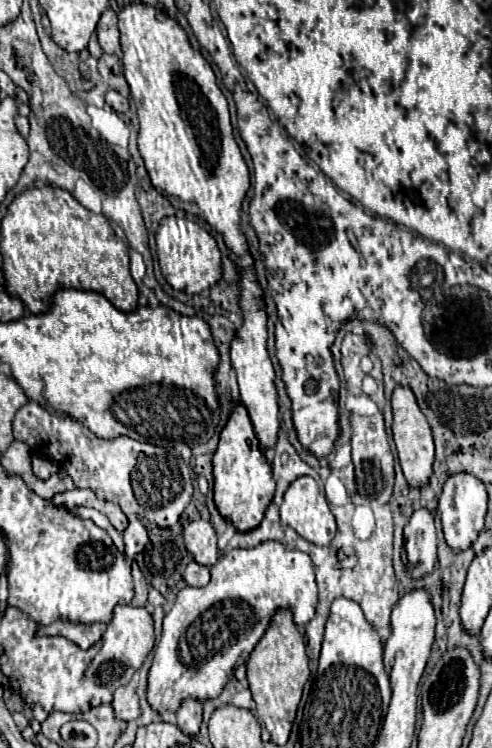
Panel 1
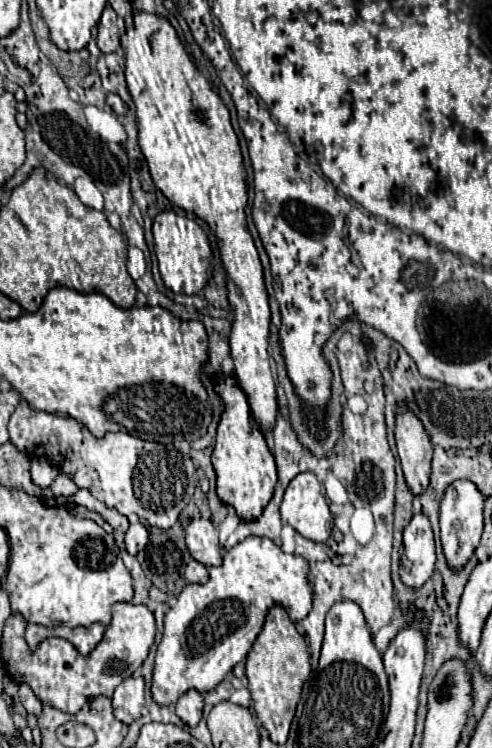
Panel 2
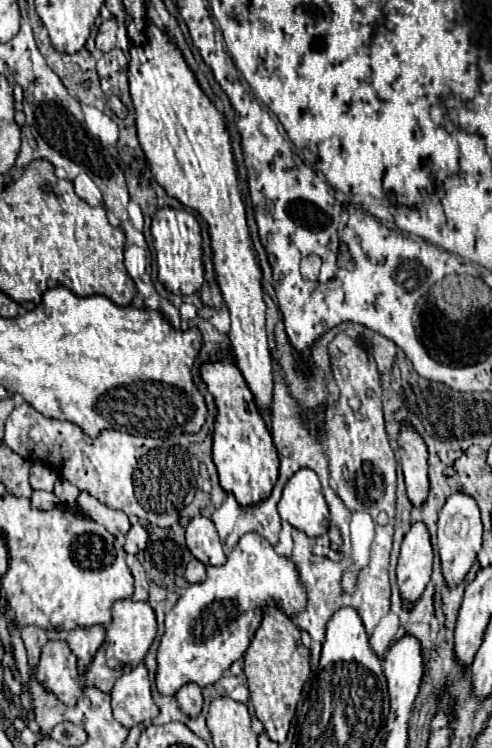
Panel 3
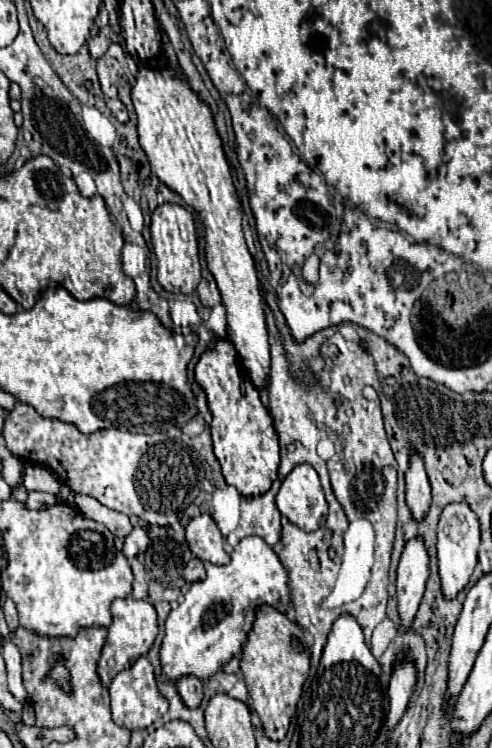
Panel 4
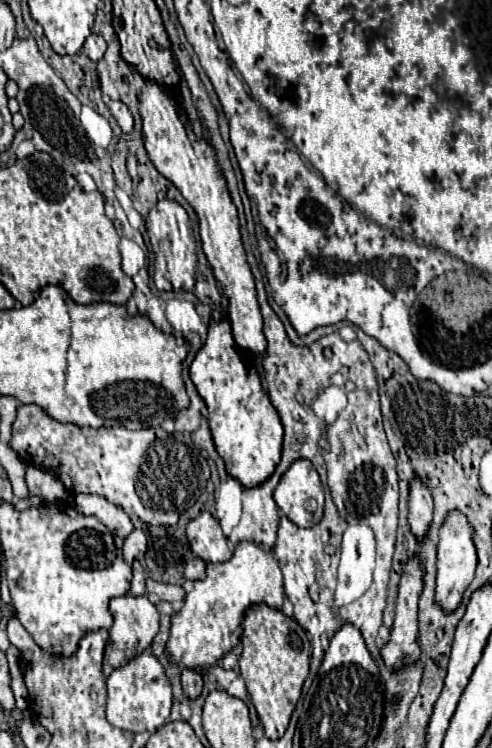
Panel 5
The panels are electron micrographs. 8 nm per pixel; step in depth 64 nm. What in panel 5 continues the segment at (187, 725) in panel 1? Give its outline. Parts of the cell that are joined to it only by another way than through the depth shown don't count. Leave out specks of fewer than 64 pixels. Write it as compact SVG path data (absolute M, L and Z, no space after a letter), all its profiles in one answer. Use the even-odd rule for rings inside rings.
M182 670L182 690L190 700L196 700L202 692L202 676L194 670Z

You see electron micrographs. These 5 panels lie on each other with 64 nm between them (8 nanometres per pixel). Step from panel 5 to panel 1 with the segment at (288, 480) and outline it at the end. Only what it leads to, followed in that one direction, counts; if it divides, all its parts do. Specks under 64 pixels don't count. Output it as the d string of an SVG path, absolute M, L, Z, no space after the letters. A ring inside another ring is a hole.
M302 476L290 484L288 492L284 494L284 502L280 506L280 518L284 524L294 528L304 540L308 540L316 546L328 546L336 534L336 520L328 508L324 490L320 490L318 482L310 476Z

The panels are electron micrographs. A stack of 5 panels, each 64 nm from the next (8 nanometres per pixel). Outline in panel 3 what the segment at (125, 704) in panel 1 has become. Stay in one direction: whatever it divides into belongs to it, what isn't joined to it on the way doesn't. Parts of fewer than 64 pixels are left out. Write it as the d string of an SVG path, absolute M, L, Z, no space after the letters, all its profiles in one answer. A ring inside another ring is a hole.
M144 664L124 674L114 684L110 696L114 718L126 728L146 722L158 714L158 708L150 696L150 680Z

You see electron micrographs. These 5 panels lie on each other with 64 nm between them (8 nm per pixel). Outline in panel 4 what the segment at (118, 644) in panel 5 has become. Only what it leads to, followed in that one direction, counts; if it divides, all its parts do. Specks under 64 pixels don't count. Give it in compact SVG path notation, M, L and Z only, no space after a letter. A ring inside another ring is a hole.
M132 596L120 598L112 602L112 624L107 629L107 640L102 650L102 656L98 660L98 676L104 688L108 688L114 680L116 674L128 670L140 656L148 654L156 634L158 634L158 624L156 624L156 610L150 602L146 600L136 600Z

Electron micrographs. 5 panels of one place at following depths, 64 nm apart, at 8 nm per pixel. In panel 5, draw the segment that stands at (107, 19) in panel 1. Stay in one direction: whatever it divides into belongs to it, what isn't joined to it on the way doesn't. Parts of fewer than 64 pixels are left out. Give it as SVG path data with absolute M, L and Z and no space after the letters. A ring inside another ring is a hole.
M90 34L90 36L86 38L82 50L84 50L84 54L86 54L90 60L98 62L98 60L104 56L104 52L106 52L106 42L104 42L104 38L102 38L100 34Z

